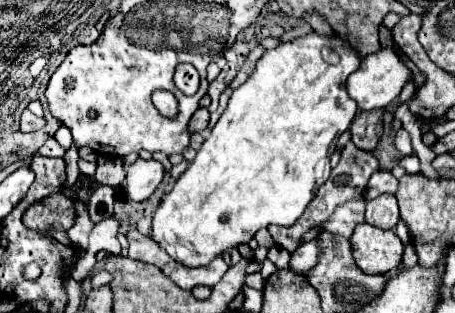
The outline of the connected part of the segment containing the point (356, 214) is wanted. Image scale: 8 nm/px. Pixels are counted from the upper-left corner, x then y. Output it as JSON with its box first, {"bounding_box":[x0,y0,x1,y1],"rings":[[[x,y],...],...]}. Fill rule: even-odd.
{"bounding_box":[301,201,365,242],"rings":[[[351,201],[345,205],[339,205],[333,213],[333,217],[329,219],[329,223],[311,228],[303,235],[301,242],[310,241],[319,232],[327,231],[333,235],[341,235],[341,237],[351,237],[353,227],[363,223],[363,215],[365,215],[365,201]]]}

